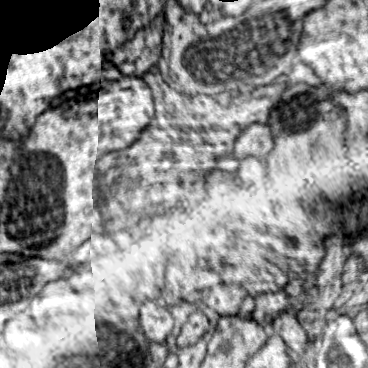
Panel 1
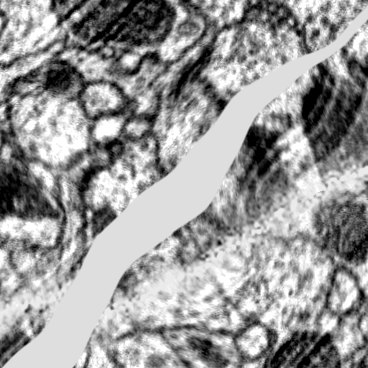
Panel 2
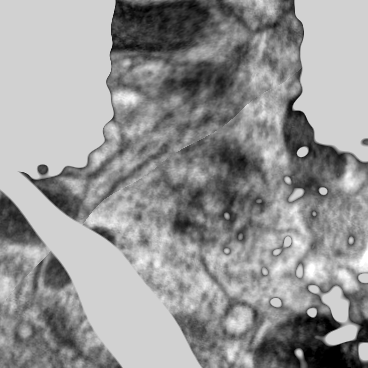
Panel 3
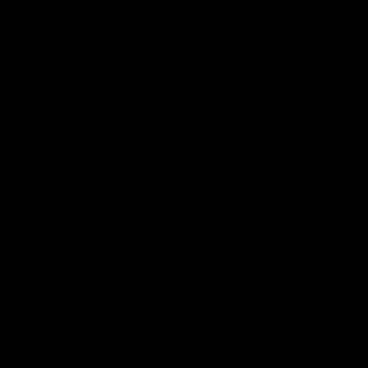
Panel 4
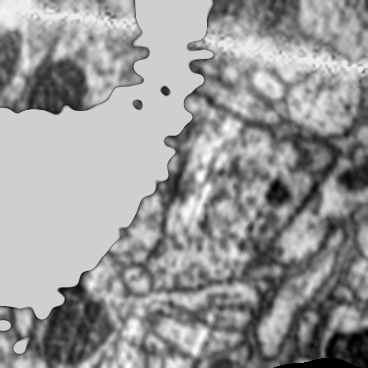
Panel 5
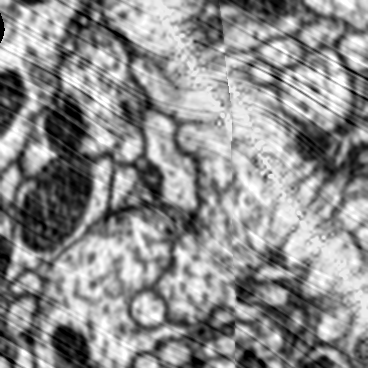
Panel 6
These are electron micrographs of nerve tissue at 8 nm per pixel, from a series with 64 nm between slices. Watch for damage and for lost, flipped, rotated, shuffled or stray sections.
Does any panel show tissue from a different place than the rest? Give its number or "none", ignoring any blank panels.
none

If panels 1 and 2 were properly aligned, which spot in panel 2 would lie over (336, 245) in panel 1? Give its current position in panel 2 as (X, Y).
(68, 210)

